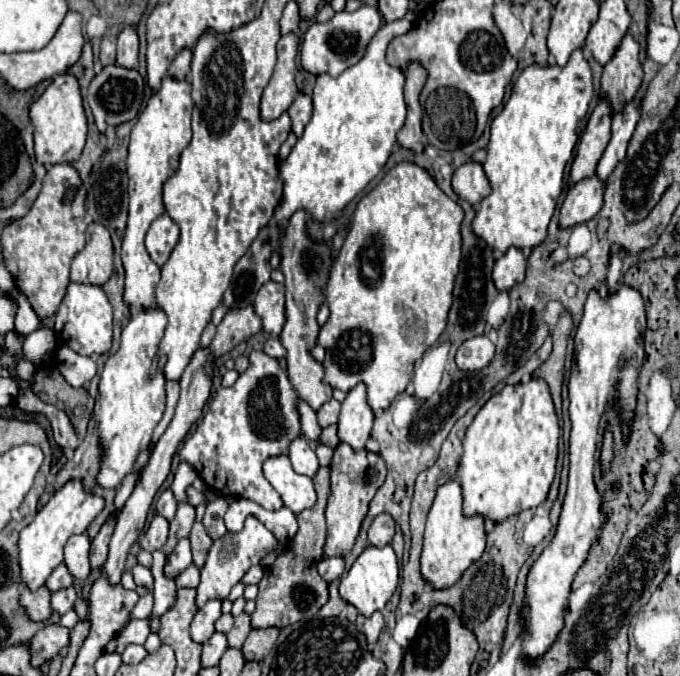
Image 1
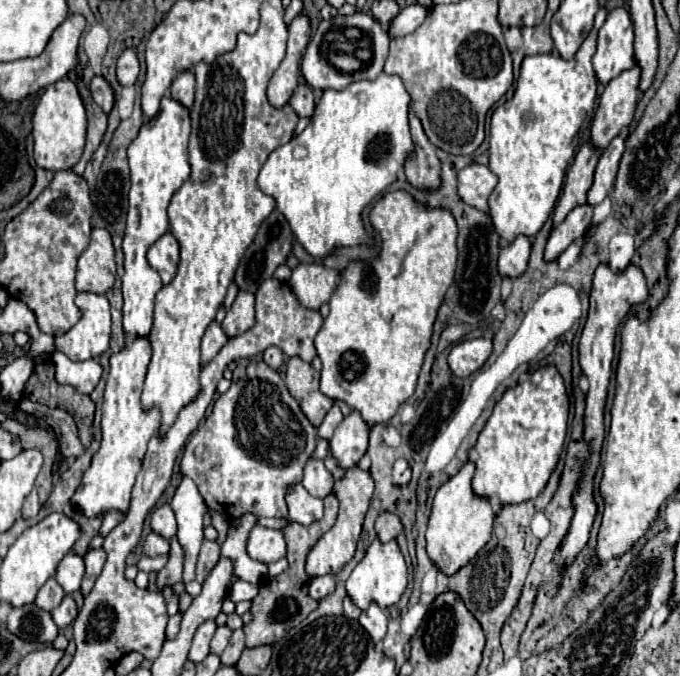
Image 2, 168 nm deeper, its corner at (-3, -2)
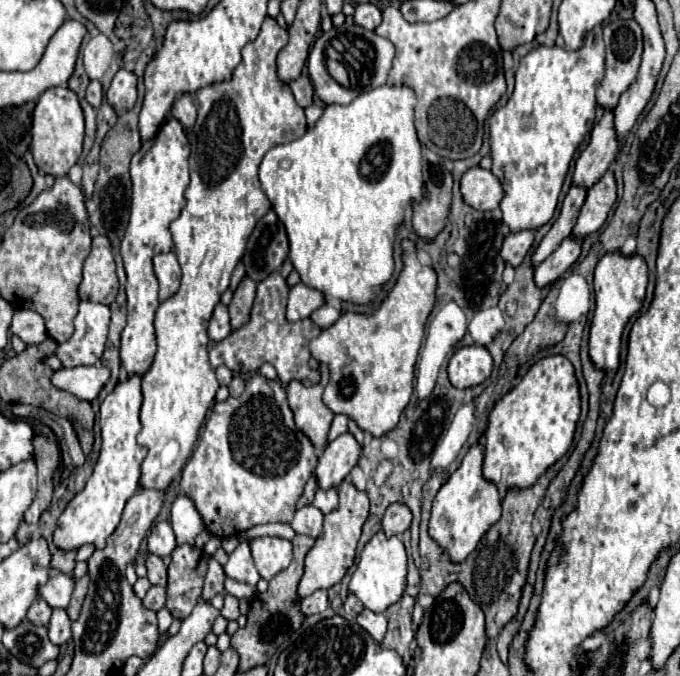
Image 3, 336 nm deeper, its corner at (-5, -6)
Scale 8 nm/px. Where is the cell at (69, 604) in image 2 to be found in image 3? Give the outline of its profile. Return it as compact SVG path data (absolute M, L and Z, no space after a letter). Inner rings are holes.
M54 609L52 617L50 617L50 625L48 625L48 637L54 645L64 645L72 637L70 619L64 609L60 609L60 611Z

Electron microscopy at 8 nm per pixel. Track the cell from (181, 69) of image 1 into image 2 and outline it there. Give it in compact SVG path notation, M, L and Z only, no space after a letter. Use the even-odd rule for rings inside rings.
M188 69L188 71L182 71L174 81L172 81L172 87L170 87L170 93L174 99L178 99L182 105L190 107L194 103L194 73Z

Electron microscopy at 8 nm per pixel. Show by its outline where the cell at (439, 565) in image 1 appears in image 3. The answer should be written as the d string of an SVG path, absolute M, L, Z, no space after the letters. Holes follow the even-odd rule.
M476 443L464 455L460 467L448 477L448 481L440 487L434 497L432 517L430 517L430 537L440 543L442 549L450 553L454 563L464 561L474 549L476 543L482 539L484 531L492 527L500 519L500 495L492 481L484 479L482 475L482 461L484 461L484 447Z

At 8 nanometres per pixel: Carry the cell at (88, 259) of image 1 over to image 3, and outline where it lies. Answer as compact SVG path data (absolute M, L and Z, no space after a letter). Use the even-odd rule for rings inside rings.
M98 235L92 239L92 251L84 261L84 279L80 283L80 299L110 305L118 293L116 265L108 237Z

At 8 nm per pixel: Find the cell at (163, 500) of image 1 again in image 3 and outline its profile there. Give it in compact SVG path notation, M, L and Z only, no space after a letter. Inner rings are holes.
M166 521L156 523L148 535L148 551L152 555L166 557L172 553L174 547L176 547L176 537L174 537L170 523L166 523Z

